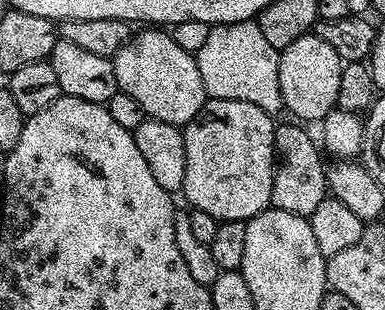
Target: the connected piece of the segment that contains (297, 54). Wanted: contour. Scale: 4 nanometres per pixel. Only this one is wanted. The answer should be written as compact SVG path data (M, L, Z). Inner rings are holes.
M315 34L294 38L290 46L280 49L278 62L278 86L282 90L282 102L287 111L292 111L297 121L323 121L326 114L336 107L338 86L342 86L342 70L346 67L338 53Z

